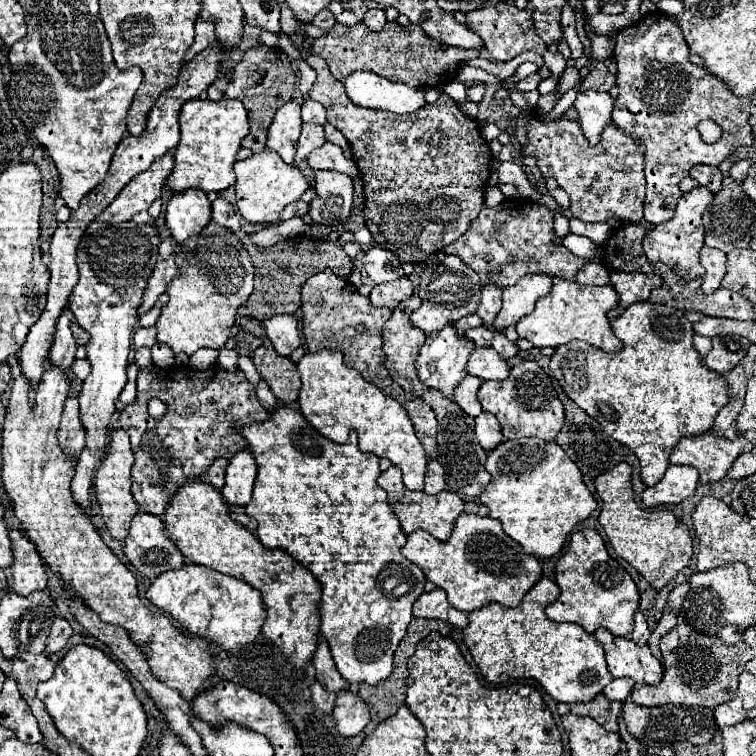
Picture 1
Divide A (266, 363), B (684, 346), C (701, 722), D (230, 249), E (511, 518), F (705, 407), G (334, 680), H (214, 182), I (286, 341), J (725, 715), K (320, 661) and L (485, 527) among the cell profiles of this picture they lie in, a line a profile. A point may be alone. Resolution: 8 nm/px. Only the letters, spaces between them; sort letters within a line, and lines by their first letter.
A
B F
C
D
E
G K
H
I
J
L

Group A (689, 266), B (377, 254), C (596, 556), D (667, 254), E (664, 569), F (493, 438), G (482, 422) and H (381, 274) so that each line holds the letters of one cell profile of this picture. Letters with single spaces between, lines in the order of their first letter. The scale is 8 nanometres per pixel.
A D
B H
C
E
F G

